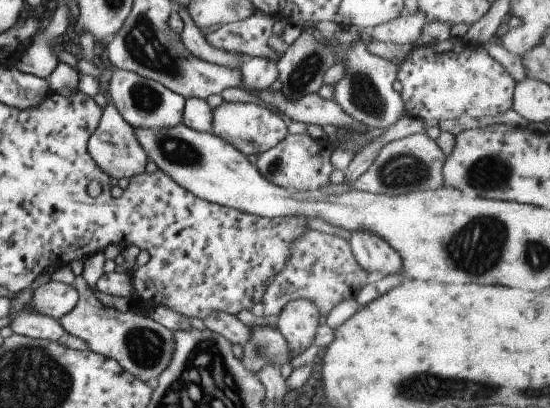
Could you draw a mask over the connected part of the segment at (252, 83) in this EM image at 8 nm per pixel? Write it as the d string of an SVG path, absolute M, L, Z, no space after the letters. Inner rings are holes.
M258 56L248 57L243 61L241 76L245 83L245 89L263 90L269 88L279 77L277 63Z

